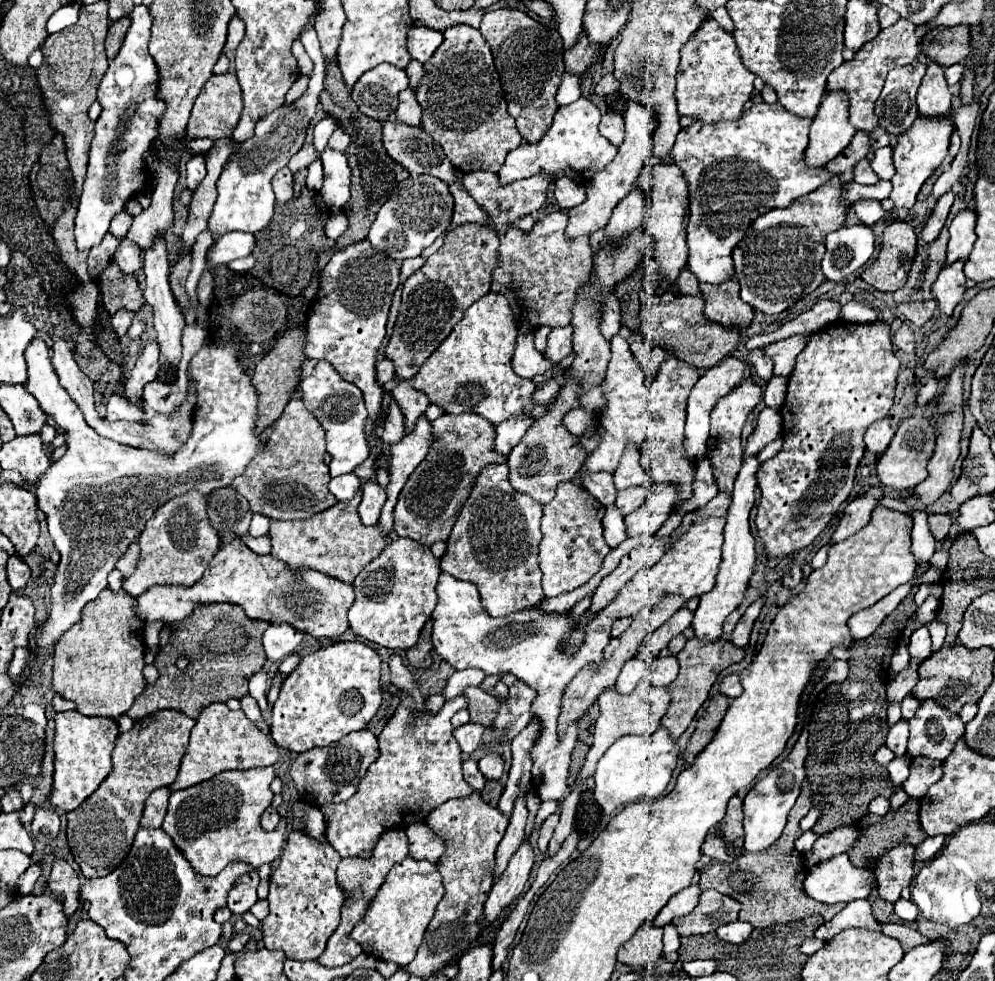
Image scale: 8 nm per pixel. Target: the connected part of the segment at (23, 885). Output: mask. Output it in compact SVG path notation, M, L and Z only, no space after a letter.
M31 863L31 867L19 879L19 893L21 895L29 895L33 891L33 885L39 879L39 875L41 875L41 865L39 863Z

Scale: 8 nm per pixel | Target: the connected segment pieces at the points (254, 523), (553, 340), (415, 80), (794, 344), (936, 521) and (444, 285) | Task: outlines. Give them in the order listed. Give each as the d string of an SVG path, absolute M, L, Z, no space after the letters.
M253 515L251 519L251 527L249 527L249 535L251 537L261 537L261 535L267 535L269 533L269 523L271 519L265 517L265 515Z
M567 325L567 327L557 327L549 333L547 337L547 351L545 355L551 359L551 361L561 361L563 357L567 357L573 349L573 327Z
M411 59L405 71L407 71L407 75L409 75L409 79L411 79L411 89L415 89L415 87L419 85L419 81L421 81L421 77L423 77L423 65L421 65L419 61L415 61L415 59Z
M795 335L795 337L783 339L777 343L769 343L763 347L765 355L773 359L777 375L789 377L789 373L793 371L793 365L795 365L795 357L803 351L805 341L807 341L807 335Z
M929 515L929 529L937 541L943 541L949 533L951 519L947 515Z
M457 225L445 233L439 251L427 257L425 265L403 283L403 303L393 327L393 335L385 347L385 355L393 359L399 379L411 379L427 357L445 341L463 311L491 287L491 271L497 265L497 233L483 225Z

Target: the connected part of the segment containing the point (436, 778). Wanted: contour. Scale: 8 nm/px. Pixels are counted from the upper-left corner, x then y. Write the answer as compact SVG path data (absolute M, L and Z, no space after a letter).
M397 653L391 655L387 665L391 669L391 681L399 689L403 689L403 695L401 695L401 703L399 703L395 715L389 719L389 723L383 727L381 735L379 735L381 757L369 767L365 779L359 783L359 789L351 799L347 799L345 803L321 805L321 811L327 821L325 837L339 851L341 857L359 857L359 853L375 847L381 831L391 829L391 827L405 829L411 823L425 821L429 811L433 811L441 803L449 801L449 799L463 799L463 797L475 793L473 787L463 779L461 749L459 749L459 745L455 745L455 739L451 735L451 721L449 721L459 709L467 709L467 697L459 695L459 697L453 697L451 701L445 701L441 711L437 715L433 715L425 709L423 695L417 691L417 685L413 681L409 669L405 667L401 655L397 655Z

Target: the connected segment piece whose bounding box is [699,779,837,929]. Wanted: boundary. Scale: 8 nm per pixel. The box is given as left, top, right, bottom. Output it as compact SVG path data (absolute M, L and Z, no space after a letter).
M809 779L803 781L801 793L797 797L795 807L789 813L787 827L783 835L777 839L777 845L771 845L769 849L761 853L745 853L733 863L719 863L711 859L703 869L701 869L701 889L715 889L723 895L735 897L743 907L739 911L739 921L747 921L753 927L769 927L775 923L789 923L789 921L801 921L807 915L819 913L829 921L837 913L837 905L825 905L819 901L813 901L805 891L803 891L803 881L805 881L805 865L803 865L803 855L795 849L795 841L801 837L801 827L799 821L807 815L811 809L811 783Z

